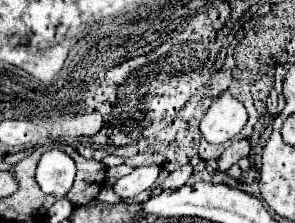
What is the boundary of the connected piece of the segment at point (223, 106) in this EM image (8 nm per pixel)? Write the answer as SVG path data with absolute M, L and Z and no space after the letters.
M224 91L218 99L212 101L206 115L202 117L200 133L208 143L220 145L238 135L246 125L246 119L248 115L244 105L228 91Z

